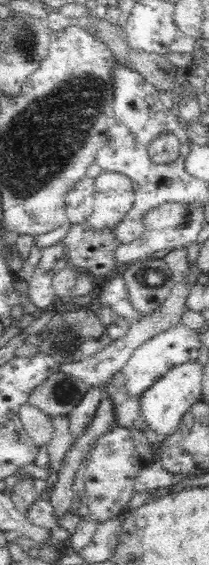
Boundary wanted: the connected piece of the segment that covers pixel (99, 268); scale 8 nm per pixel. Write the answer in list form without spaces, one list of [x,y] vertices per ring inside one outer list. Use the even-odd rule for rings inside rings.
[[[86,222],[71,224],[66,236],[60,241],[67,249],[68,265],[74,269],[77,267],[85,268],[90,273],[100,276],[110,273],[115,268],[114,252],[120,245],[116,239],[114,229],[106,231],[94,231],[86,225]]]

